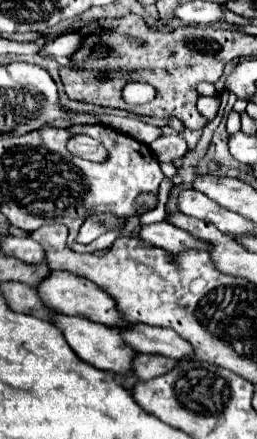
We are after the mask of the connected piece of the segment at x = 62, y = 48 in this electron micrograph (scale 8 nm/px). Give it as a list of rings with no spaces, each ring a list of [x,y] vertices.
[[[69,33],[58,37],[55,41],[45,44],[40,51],[52,56],[71,56],[82,43],[82,37],[79,33]]]

